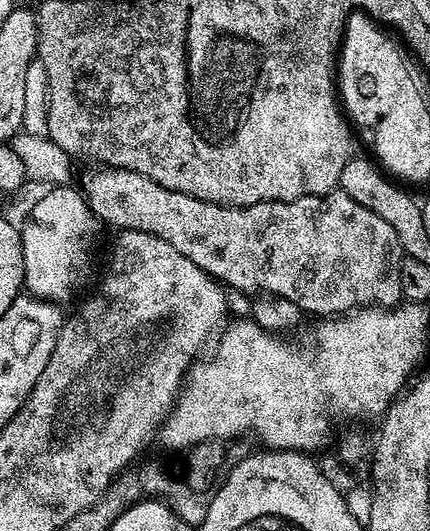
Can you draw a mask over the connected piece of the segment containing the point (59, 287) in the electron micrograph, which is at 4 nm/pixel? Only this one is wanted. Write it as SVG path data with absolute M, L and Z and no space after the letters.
M50 186L46 191L49 192L38 197L37 204L30 209L21 227L24 290L30 295L61 305L64 299L72 297L73 290L84 281L89 271L99 221L76 186Z

